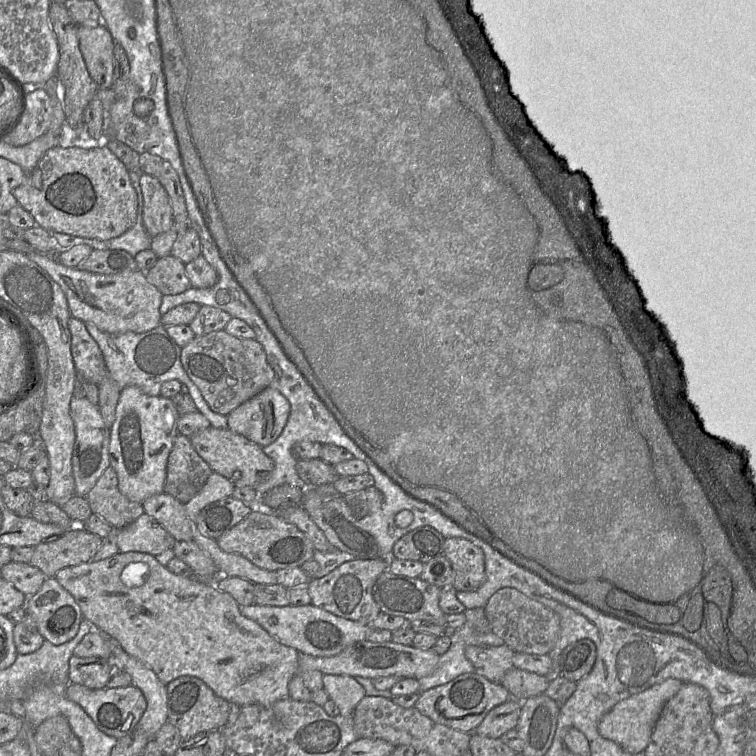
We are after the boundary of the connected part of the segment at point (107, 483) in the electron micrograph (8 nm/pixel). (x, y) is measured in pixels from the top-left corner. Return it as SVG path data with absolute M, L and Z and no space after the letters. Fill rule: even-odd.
M107 467L86 496L91 511L112 527L123 528L145 513L142 503L131 501L118 487L115 469Z

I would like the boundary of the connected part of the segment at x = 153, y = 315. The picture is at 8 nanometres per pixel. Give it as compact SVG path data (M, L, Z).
M33 251L25 254L61 287L67 298L71 317L83 322L92 322L100 330L110 334L142 333L161 325L160 305L163 294L147 280L141 270L102 275L78 267L67 267L50 253Z

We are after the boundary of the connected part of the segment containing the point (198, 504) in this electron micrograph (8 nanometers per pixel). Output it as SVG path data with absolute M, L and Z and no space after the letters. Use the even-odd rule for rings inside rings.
M213 471L202 489L184 504L188 518L197 524L198 514L205 506L230 497L234 488L235 486L231 481Z

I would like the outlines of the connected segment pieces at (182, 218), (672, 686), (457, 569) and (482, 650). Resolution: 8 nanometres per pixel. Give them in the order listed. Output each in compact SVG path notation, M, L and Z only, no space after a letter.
M150 153L140 154L141 172L154 176L167 191L174 222L189 223L188 211L179 176L169 161Z
M669 678L652 687L619 701L598 724L600 735L622 747L629 753L640 753L649 744L654 726L666 702L681 688L683 682Z
M446 538L443 543L442 555L451 563L454 571L453 588L456 591L476 591L486 580L483 551L464 538Z
M506 644L470 645L465 648L466 658L473 664L475 673L494 683L501 683L504 675L514 668L514 653Z

